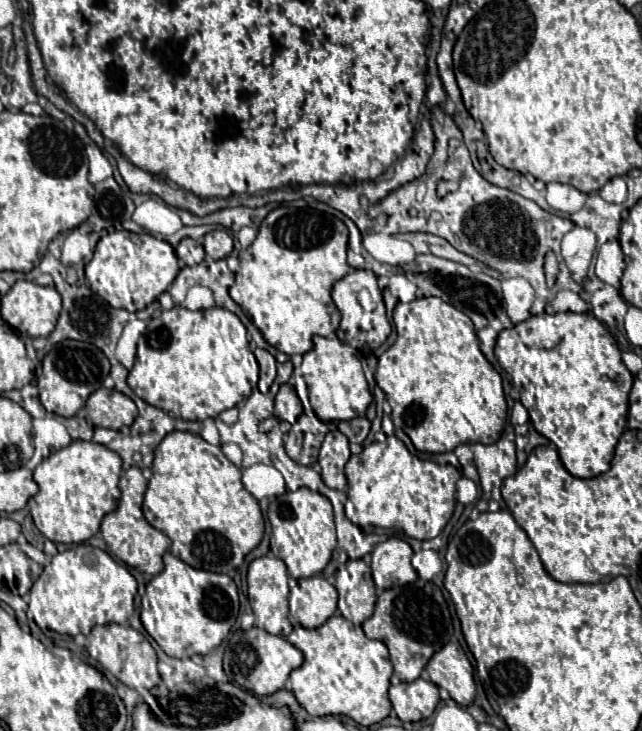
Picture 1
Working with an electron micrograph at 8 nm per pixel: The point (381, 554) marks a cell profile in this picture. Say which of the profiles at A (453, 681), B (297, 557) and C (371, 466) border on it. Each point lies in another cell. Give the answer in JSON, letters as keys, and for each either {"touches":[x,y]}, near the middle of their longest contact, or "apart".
{"A":"apart","B":"apart","C":{"touches":[397,535]}}

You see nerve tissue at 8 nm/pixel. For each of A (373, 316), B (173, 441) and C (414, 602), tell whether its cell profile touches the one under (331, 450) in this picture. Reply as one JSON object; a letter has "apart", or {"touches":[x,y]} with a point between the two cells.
{"A":"apart","B":"apart","C":"apart"}

